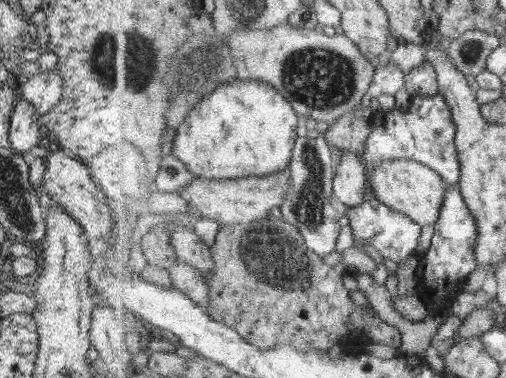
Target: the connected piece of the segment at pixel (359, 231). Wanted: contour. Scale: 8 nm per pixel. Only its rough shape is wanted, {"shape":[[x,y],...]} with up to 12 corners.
{"shape":[[371,181],[347,207],[356,246],[396,263],[414,255],[422,226],[382,203]]}

